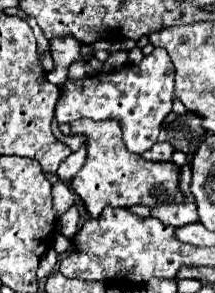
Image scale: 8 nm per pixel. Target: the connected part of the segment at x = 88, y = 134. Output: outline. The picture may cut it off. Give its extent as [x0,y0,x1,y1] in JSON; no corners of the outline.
[71,119,185,217]

